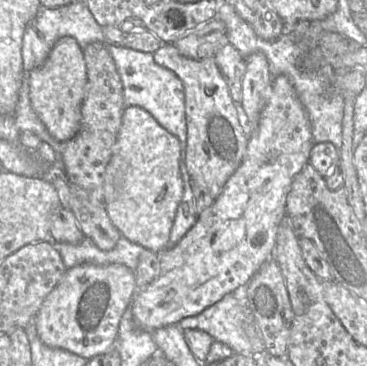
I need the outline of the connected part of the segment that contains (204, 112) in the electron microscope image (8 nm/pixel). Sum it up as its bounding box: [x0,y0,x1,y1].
[153,43,248,199]

